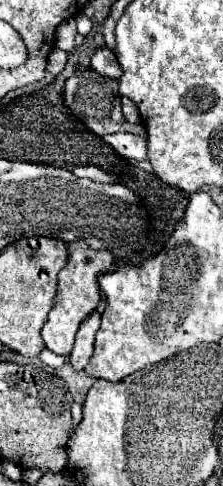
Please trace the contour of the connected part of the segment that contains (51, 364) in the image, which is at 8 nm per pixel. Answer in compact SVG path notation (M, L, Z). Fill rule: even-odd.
M44 348L44 350L40 352L40 360L42 360L44 366L48 366L48 368L52 368L52 370L58 370L58 368L62 368L62 366L68 362L68 356L60 356L60 354L54 354L52 350Z

